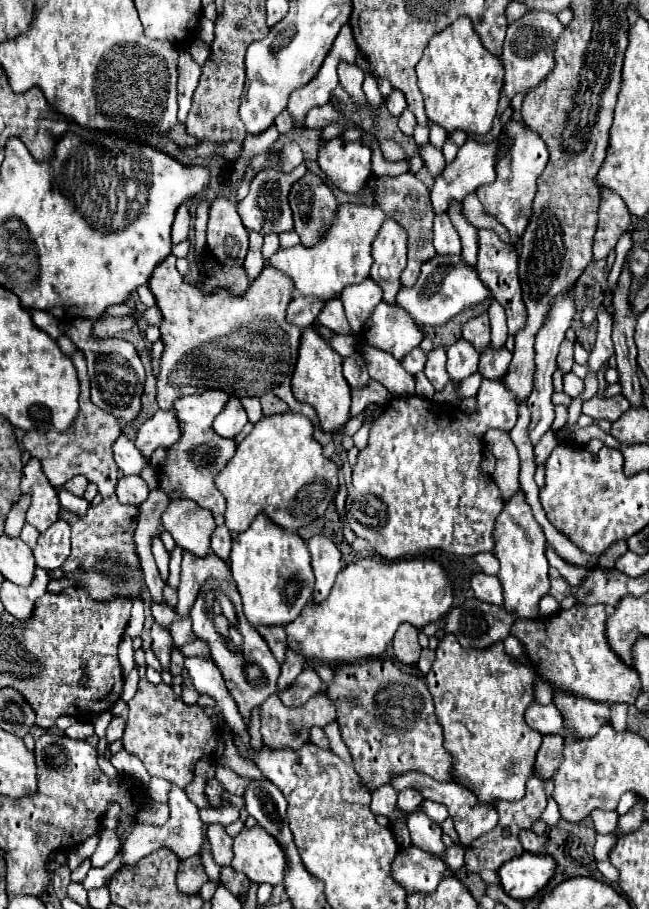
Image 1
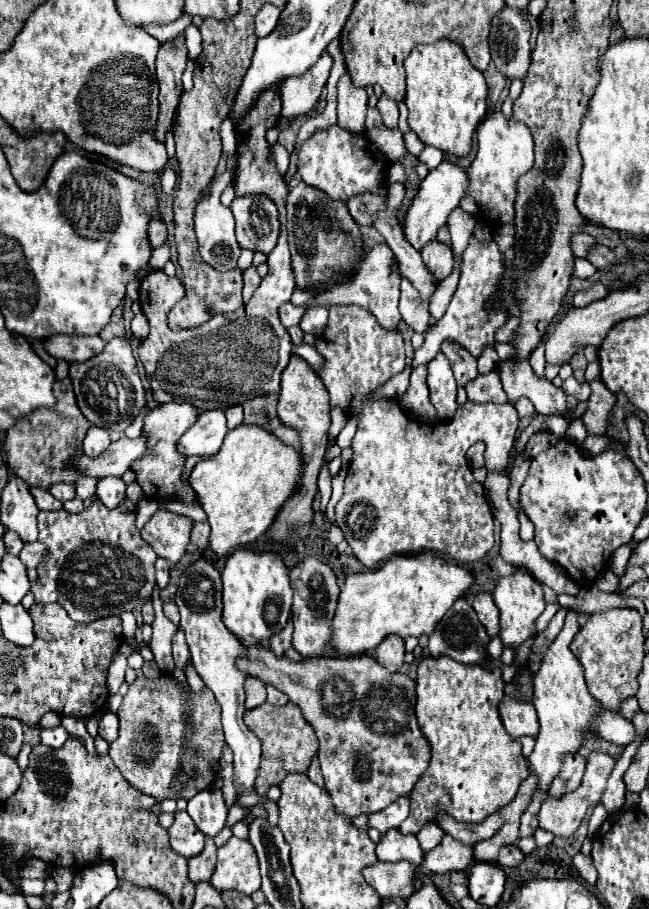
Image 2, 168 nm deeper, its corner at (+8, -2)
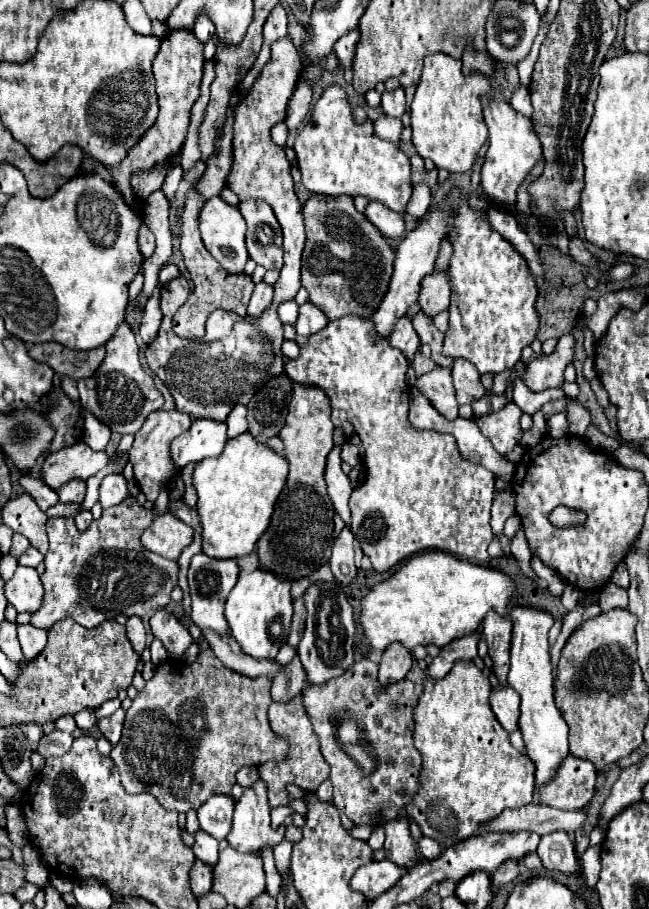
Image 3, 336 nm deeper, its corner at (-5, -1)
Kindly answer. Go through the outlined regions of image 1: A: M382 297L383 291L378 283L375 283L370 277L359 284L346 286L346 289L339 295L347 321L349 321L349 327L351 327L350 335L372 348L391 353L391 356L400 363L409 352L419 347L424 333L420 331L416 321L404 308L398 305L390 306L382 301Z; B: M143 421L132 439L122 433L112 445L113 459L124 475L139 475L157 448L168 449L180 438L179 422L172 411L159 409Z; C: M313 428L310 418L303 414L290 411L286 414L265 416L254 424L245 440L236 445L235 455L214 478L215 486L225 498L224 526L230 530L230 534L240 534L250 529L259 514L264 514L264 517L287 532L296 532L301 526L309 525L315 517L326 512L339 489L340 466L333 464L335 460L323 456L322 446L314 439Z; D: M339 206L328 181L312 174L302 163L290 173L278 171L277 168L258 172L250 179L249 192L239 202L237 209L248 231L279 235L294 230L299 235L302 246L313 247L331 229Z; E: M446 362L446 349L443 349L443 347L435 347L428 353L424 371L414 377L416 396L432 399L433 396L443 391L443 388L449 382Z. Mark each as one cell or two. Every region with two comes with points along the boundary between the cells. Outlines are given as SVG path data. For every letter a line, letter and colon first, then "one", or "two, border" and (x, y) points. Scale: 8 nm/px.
A: two, border (382, 301), (372, 310), (364, 322), (358, 338)
B: two, border (133, 438), (134, 446), (149, 461)
C: one
D: two, border (307, 170), (291, 187), (288, 193), (294, 229)
E: two, border (424, 371), (423, 374), (431, 384), (435, 394)

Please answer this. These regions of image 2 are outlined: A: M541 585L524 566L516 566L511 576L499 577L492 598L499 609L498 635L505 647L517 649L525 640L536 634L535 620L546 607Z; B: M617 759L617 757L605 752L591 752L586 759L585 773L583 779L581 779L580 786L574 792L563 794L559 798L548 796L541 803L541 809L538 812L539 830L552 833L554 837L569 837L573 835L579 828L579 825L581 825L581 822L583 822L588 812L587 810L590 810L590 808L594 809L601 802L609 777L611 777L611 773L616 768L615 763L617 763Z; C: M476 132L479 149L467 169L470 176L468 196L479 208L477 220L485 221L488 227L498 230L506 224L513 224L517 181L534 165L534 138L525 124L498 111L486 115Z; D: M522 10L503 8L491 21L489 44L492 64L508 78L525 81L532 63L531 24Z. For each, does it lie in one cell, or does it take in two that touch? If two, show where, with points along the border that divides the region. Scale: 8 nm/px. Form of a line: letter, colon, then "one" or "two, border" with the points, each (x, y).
A: one
B: one
C: one
D: one

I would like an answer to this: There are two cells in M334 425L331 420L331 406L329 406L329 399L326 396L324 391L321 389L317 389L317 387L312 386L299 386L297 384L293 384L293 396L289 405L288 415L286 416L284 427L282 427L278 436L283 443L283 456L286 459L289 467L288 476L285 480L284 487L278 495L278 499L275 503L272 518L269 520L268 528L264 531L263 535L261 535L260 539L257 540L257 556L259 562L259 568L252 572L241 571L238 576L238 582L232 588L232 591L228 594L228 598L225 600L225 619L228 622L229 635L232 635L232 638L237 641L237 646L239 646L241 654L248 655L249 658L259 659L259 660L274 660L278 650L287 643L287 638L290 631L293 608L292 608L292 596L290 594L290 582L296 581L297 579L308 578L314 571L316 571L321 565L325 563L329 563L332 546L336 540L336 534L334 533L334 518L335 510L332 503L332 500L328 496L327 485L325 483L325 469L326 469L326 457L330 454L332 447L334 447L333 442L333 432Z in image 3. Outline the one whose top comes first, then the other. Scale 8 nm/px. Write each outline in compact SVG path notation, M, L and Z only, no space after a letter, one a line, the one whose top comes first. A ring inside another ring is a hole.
M293 384L293 396L288 415L284 427L278 433L283 443L283 456L289 467L288 476L280 495L278 495L268 528L257 540L256 546L259 569L272 573L283 581L292 582L297 579L308 578L321 565L329 563L332 546L336 540L334 521L332 520L335 516L335 510L327 492L325 469L326 457L335 444L333 442L334 428L331 420L331 406L329 406L326 393L317 389L317 387Z
M261 569L241 571L238 582L225 600L225 619L229 635L237 641L241 654L259 660L274 660L278 650L287 643L293 608L290 582L283 581Z

